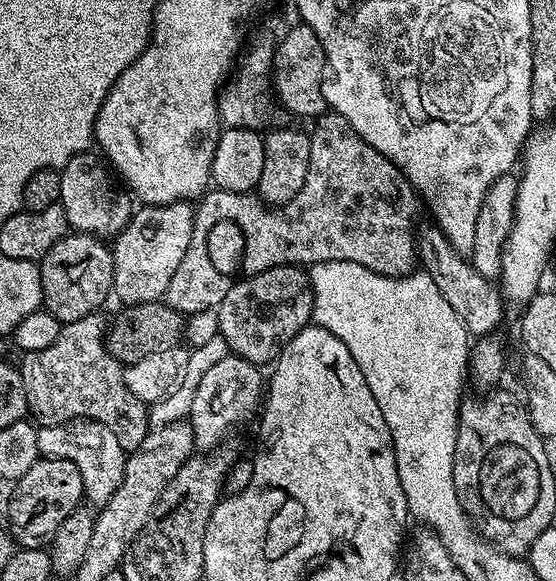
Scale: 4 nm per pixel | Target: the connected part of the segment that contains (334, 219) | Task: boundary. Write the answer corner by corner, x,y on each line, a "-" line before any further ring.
326,111
322,113
320,117
316,118
316,120
312,122
312,125
313,133
310,132
308,134
309,162
307,163
307,173
303,179
303,185
300,191
297,192
291,200
286,202
285,205
277,208
270,207
252,192
229,192
214,188
202,194
193,214
191,240
187,243
187,249
183,251
183,258
179,261
179,265
177,265
175,273
173,273
170,283
168,283
167,295
171,296
171,298
173,297
173,299
171,299
171,306
178,313
182,315
192,315
207,309
216,308
230,289
233,278
236,278
238,275
242,278
254,277
256,273
262,273
271,267
279,267
280,265
308,267
310,265
318,265
319,263
346,261
347,263
359,263
373,273
378,273
384,277
404,277
405,274
414,272
415,228
413,229
413,220
417,217
419,197
413,186
409,184
409,180
399,172
396,165
392,165
383,154
379,151
375,151
375,147
368,145
337,113

